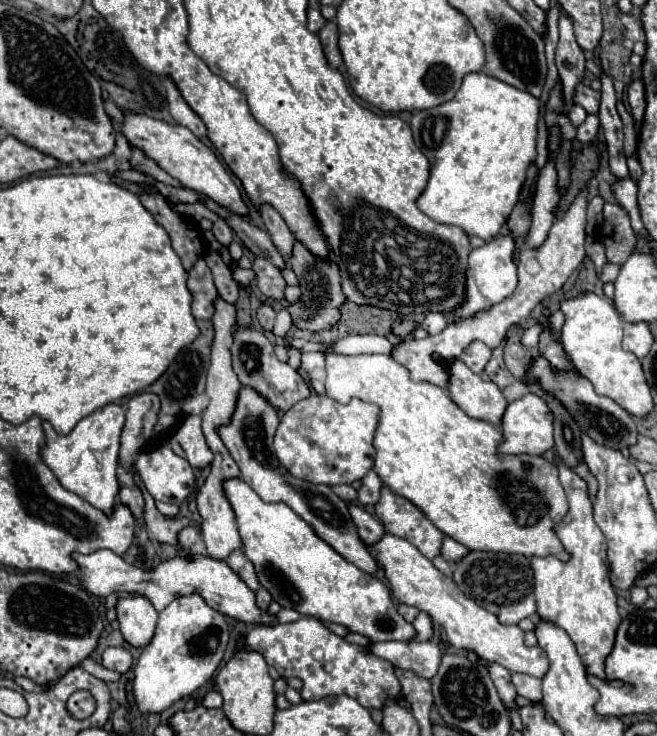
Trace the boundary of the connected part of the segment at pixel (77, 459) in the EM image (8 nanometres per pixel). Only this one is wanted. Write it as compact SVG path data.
M106 404L104 408L82 418L74 426L74 430L66 436L56 434L50 422L44 422L42 428L46 434L46 446L42 448L40 456L44 464L54 472L58 482L66 490L90 502L94 508L100 508L102 512L110 514L120 492L116 480L116 468L118 468L120 434L124 428L124 408L120 404Z

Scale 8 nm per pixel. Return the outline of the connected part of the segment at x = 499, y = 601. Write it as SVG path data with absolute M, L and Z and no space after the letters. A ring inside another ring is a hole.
M470 552L466 558L454 564L456 586L484 610L498 616L502 624L518 624L522 618L536 614L534 600L534 578L530 560L516 554L498 554L498 552Z

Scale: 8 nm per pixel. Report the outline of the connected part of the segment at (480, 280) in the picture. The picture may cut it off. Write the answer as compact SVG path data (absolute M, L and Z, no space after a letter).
M504 234L504 236L496 236L494 240L486 242L480 248L474 248L468 256L468 272L466 272L466 284L468 284L468 300L464 300L464 304L452 312L454 320L462 320L478 310L490 308L492 304L504 300L506 296L510 296L518 284L518 274L516 274L516 262L514 262L514 250L516 250L516 242L512 234Z

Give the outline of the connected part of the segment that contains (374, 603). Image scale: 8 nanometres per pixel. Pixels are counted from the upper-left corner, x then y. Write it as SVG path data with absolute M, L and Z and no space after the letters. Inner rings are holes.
M240 478L226 480L224 492L236 512L246 558L254 564L260 584L268 588L272 598L284 608L294 608L302 616L342 624L350 632L366 636L372 644L388 640L412 642L416 638L414 626L398 614L384 582L344 560L284 502L262 502L260 496Z

